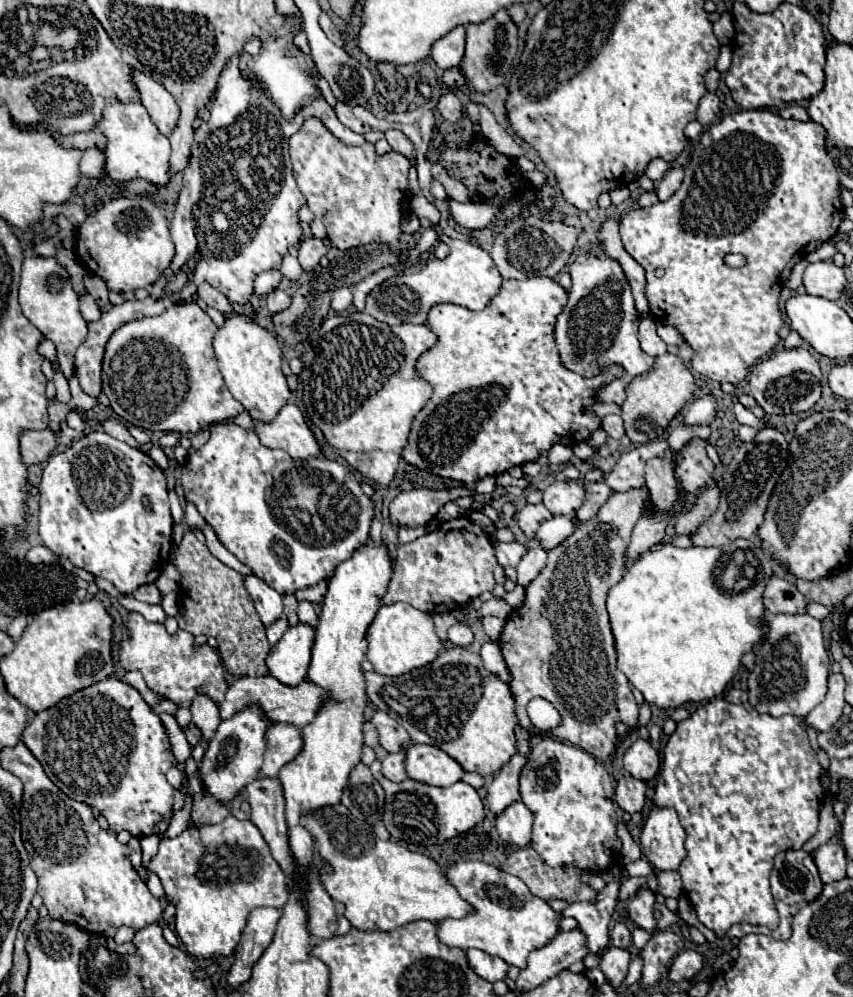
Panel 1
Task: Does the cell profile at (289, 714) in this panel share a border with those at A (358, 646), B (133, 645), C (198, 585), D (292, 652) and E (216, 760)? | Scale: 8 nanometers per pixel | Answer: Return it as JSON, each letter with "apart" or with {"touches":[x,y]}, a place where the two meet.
{"A":{"touches":[321,700]},"B":{"touches":[224,695]},"C":{"touches":[252,676]},"D":{"touches":[283,684]},"E":{"touches":[247,708]}}

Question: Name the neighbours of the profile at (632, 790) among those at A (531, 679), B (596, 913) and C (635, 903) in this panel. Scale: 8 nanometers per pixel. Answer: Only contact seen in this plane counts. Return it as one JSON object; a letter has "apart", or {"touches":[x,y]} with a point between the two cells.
{"A":"apart","B":"apart","C":"apart"}

